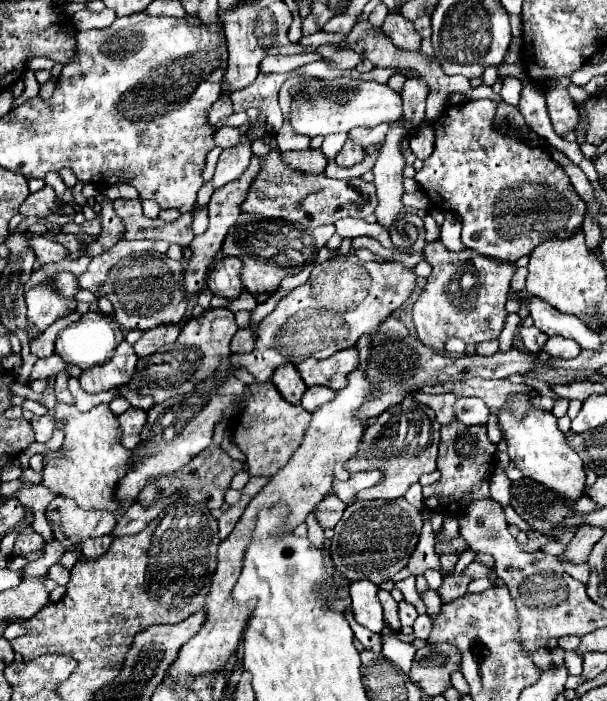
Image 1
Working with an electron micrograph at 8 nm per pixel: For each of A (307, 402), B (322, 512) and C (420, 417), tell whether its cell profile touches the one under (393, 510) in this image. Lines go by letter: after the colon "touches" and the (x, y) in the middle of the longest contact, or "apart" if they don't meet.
A: apart
B: touches (341, 516)
C: touches (380, 498)

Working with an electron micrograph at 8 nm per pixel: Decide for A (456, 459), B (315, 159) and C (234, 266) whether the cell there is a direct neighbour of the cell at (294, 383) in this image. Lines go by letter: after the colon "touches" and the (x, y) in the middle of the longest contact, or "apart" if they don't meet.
A: apart
B: apart
C: apart

